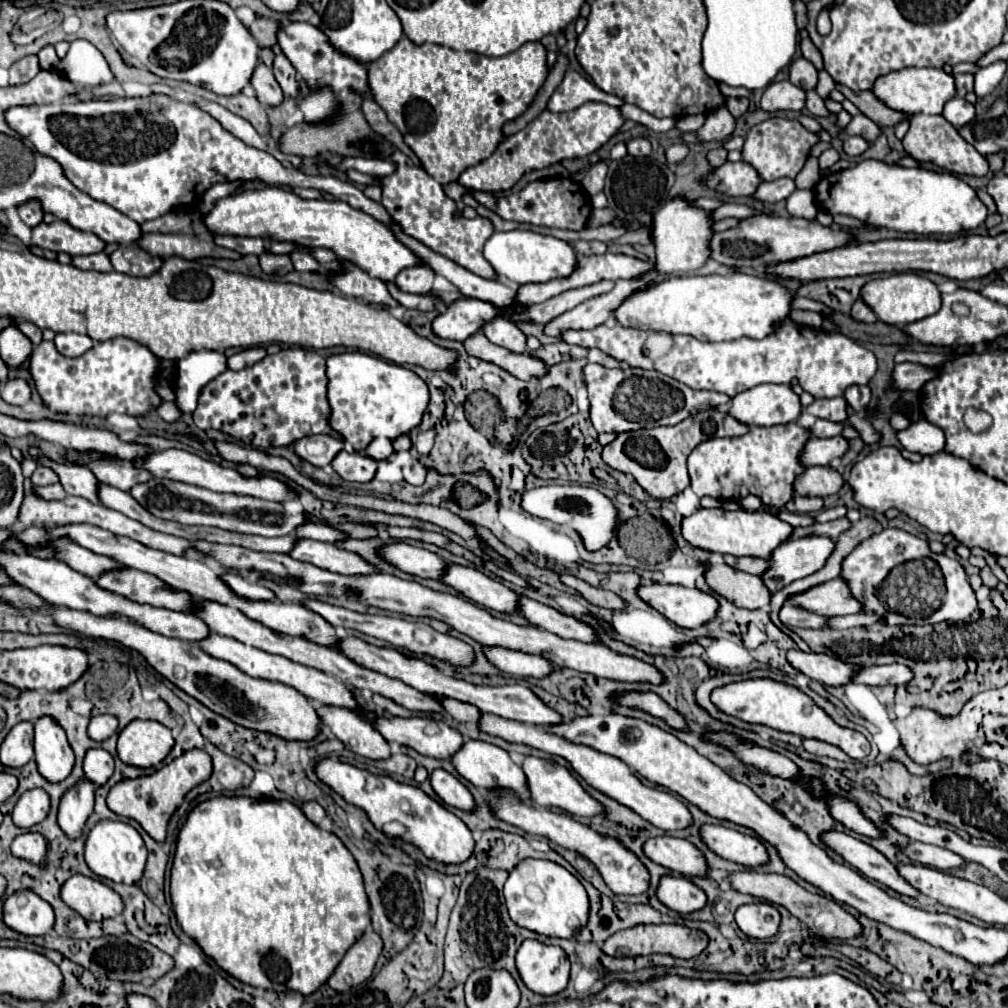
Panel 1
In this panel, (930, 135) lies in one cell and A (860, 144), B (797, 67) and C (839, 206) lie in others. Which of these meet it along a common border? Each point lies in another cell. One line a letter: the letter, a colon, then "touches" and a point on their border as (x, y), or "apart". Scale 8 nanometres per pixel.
A: apart
B: apart
C: touches (942, 170)

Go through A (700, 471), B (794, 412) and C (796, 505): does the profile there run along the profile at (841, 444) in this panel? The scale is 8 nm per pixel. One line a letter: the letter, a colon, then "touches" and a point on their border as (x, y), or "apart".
A: touches (803, 452)
B: apart
C: apart

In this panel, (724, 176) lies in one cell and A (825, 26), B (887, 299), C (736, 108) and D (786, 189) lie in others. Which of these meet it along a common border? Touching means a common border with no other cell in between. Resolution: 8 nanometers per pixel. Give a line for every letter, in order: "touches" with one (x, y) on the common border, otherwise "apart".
A: apart
B: apart
C: apart
D: touches (757, 188)

